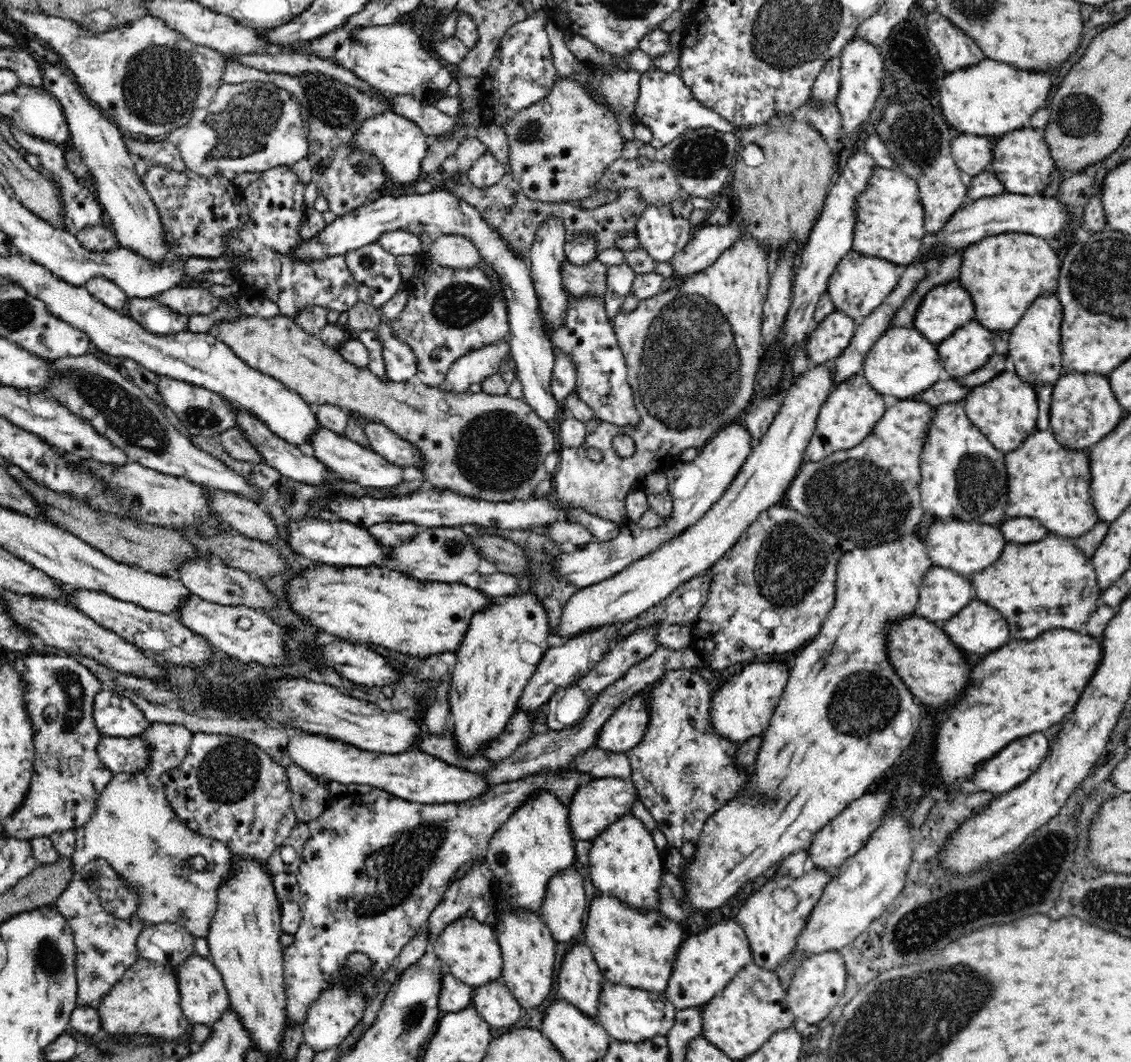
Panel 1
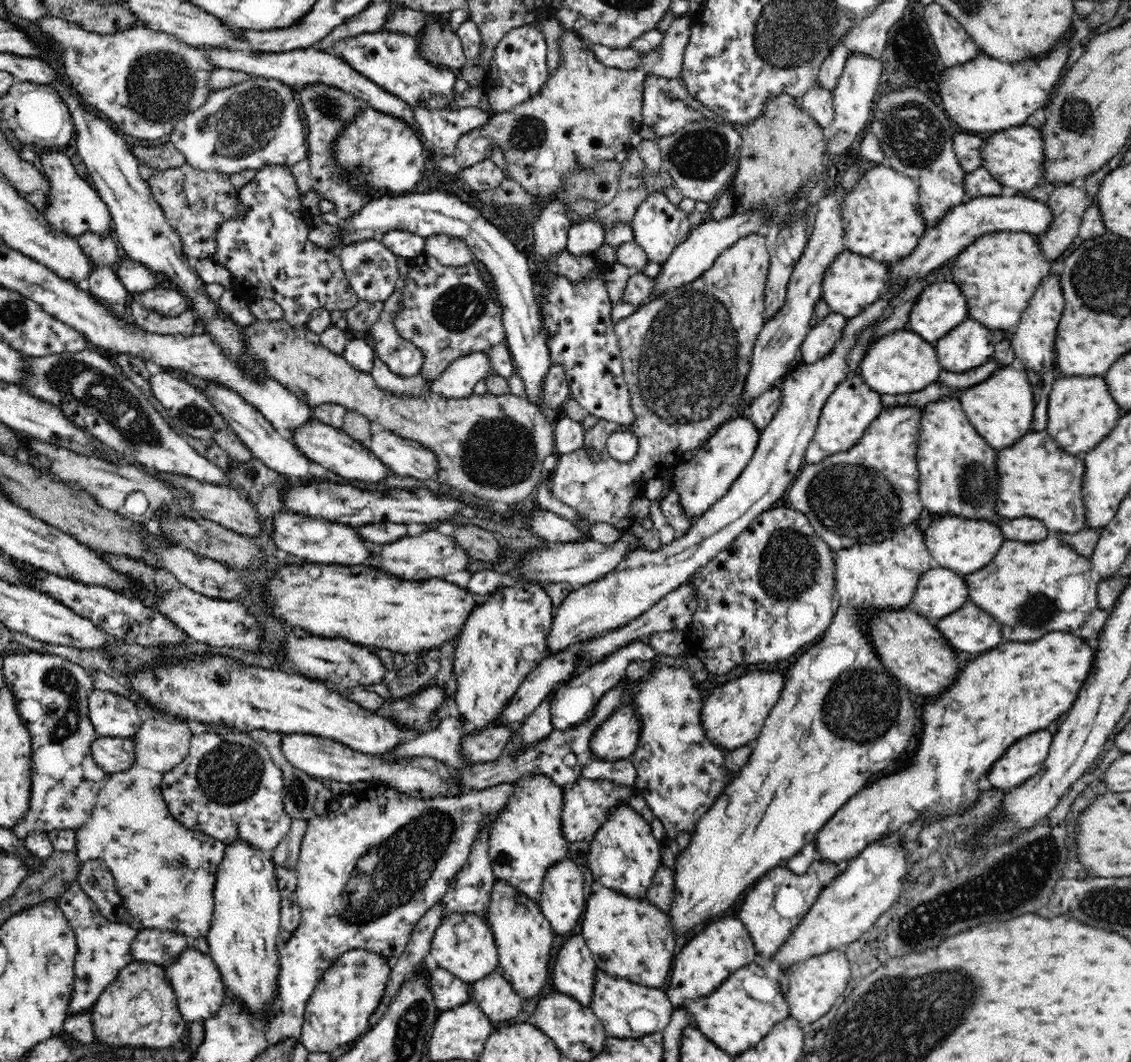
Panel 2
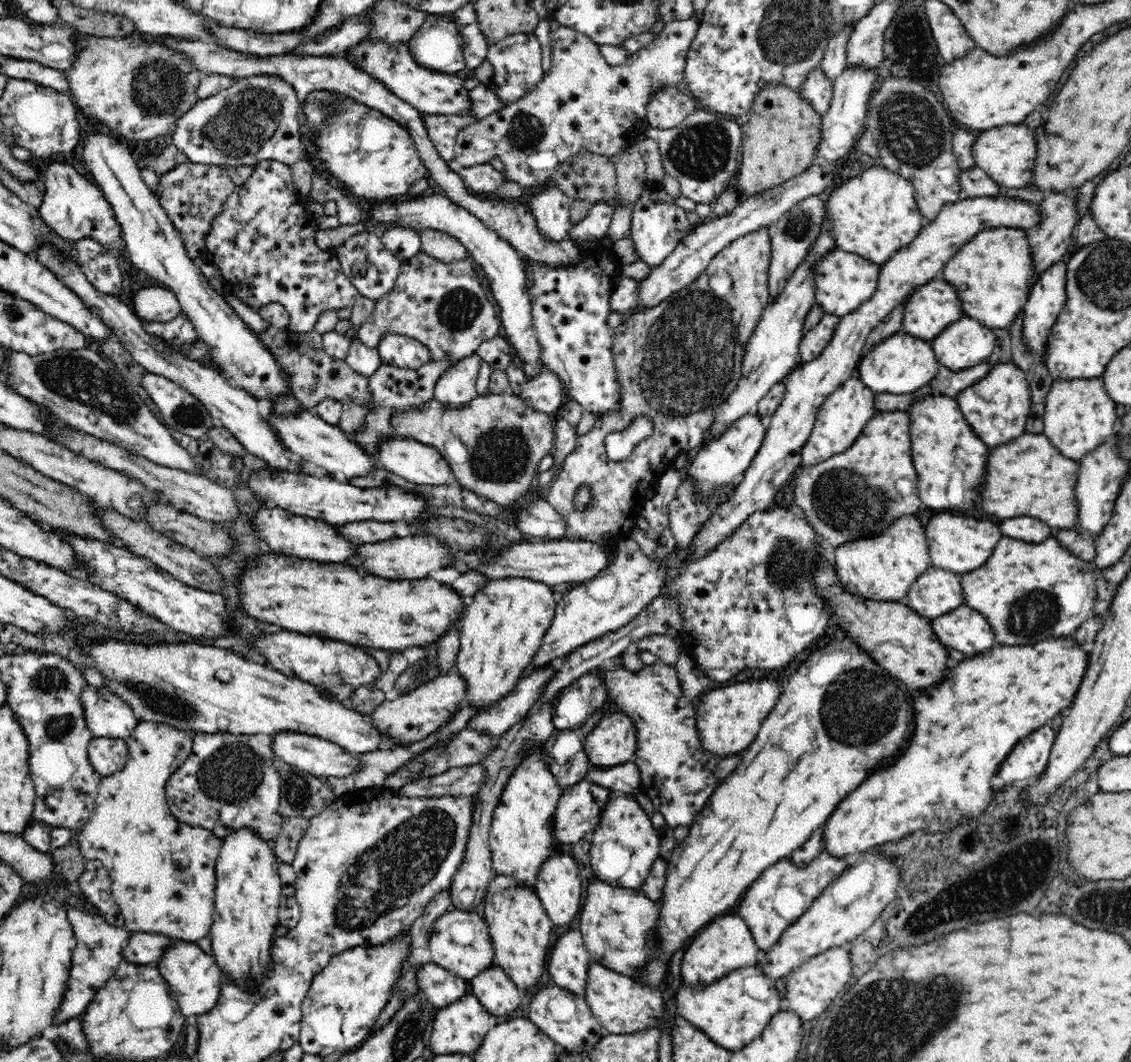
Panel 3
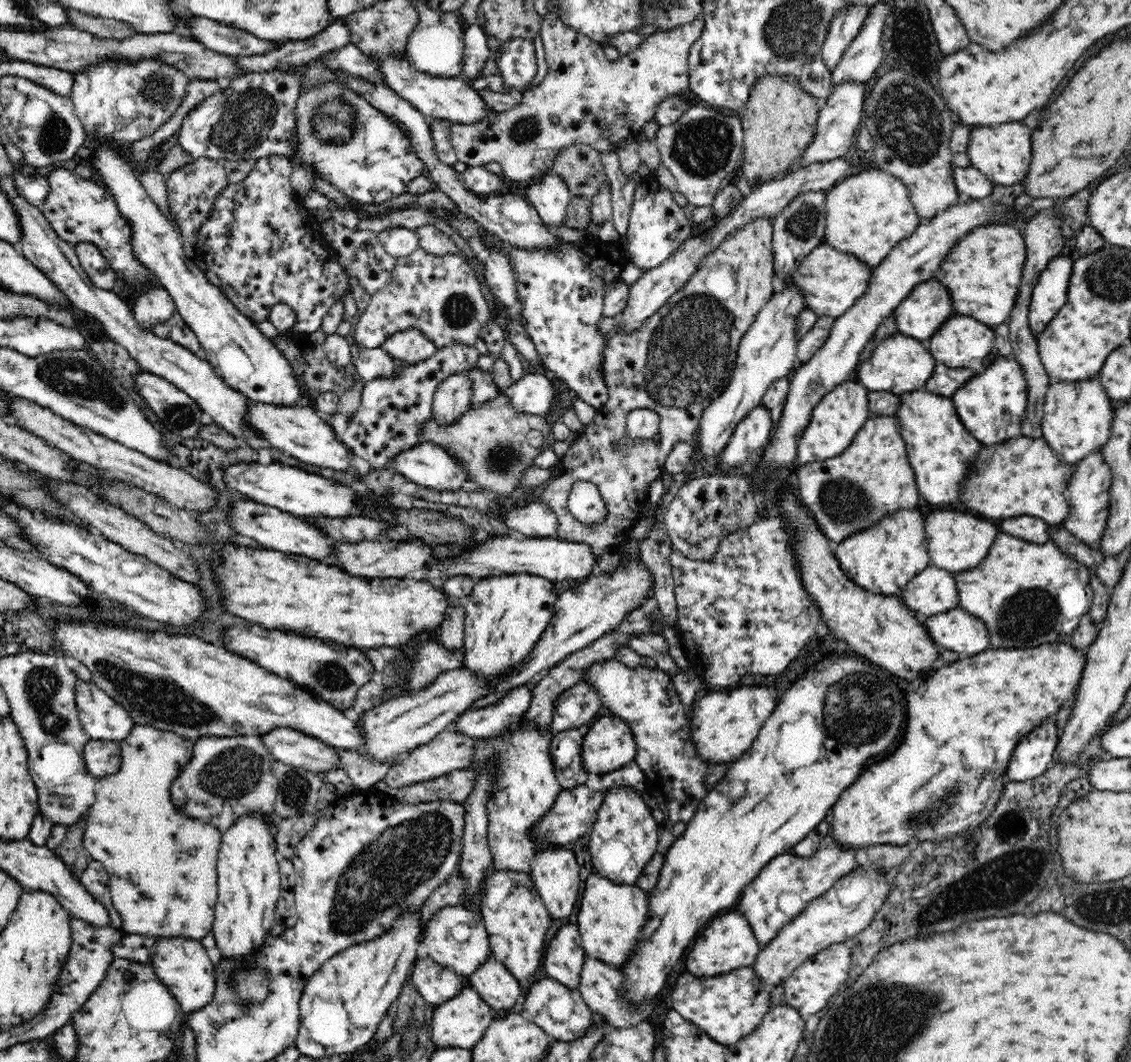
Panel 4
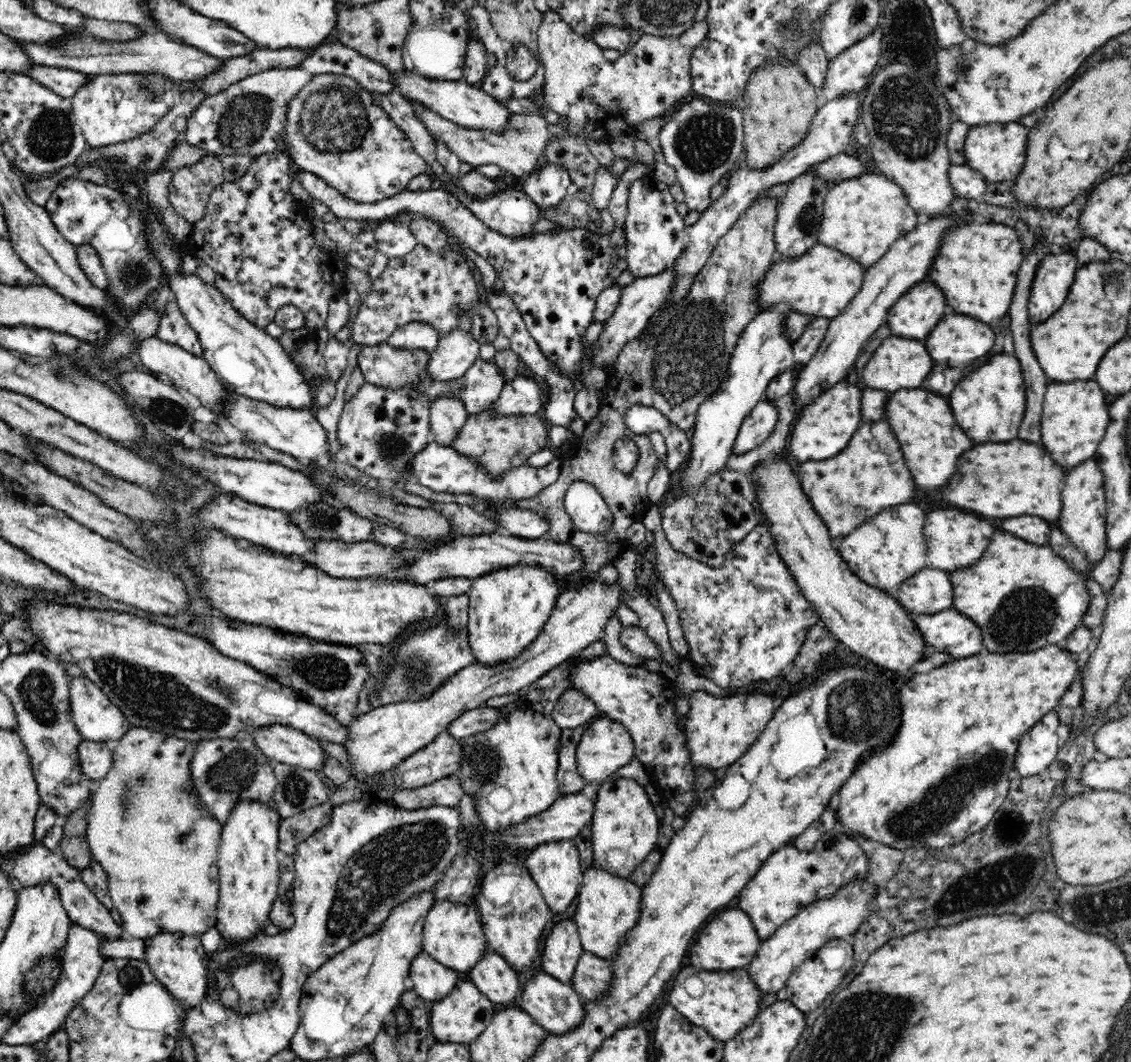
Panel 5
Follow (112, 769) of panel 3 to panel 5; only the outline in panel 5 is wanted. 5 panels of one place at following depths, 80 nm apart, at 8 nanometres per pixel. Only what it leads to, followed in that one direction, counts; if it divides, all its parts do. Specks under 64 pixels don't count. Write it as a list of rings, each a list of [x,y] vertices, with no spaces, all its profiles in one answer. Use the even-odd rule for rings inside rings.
[[[82,741],[77,747],[77,762],[81,776],[97,783],[112,768],[112,751],[106,741]]]

